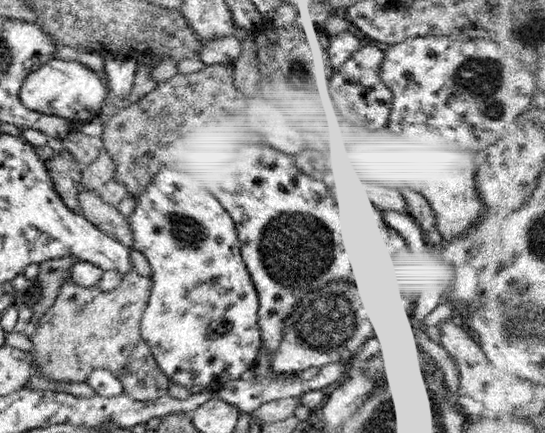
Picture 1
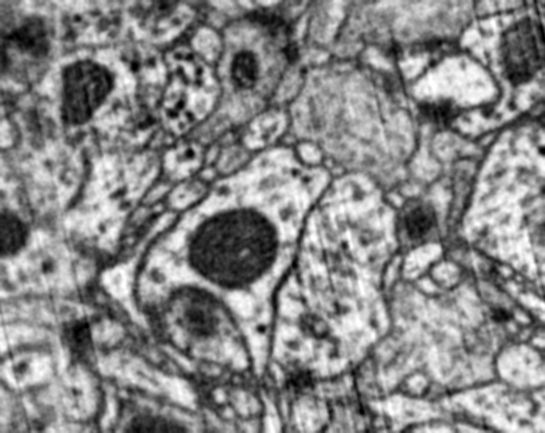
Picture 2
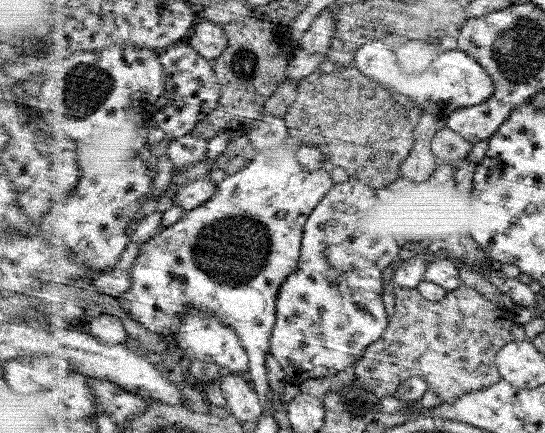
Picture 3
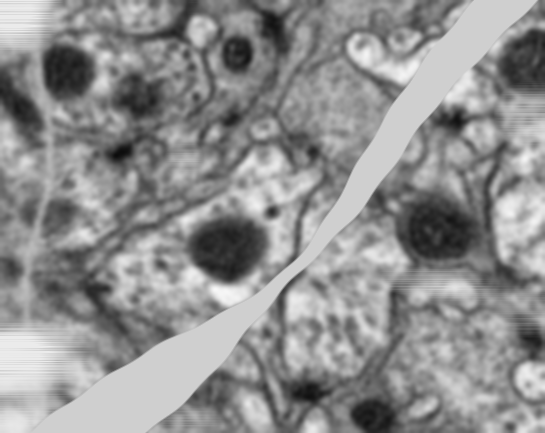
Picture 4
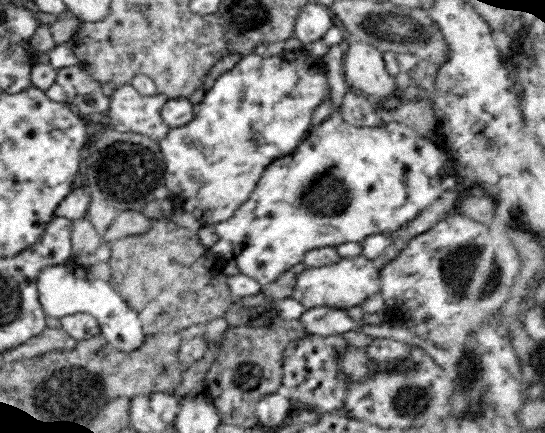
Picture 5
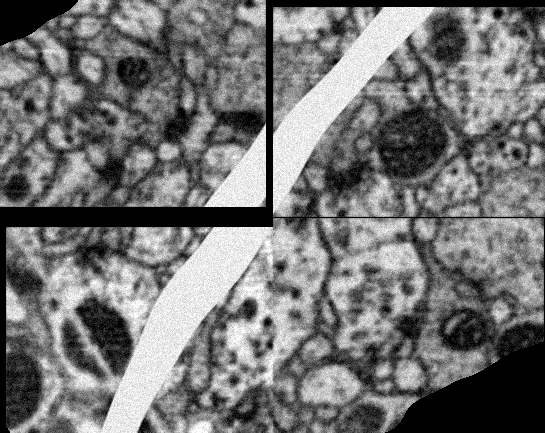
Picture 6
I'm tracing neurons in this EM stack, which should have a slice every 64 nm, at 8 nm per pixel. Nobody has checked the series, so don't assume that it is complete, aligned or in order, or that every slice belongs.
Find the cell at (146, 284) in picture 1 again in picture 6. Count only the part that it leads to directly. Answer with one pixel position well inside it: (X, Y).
(510, 246)

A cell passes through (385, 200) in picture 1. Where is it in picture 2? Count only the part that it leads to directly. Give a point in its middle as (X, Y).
(191, 193)

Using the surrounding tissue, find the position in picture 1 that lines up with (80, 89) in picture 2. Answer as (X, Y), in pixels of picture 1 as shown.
(484, 85)

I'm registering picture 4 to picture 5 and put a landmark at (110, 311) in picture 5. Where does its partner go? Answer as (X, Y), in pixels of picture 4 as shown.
(384, 63)

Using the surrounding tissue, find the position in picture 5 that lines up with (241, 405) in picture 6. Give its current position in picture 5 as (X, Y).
(438, 151)

